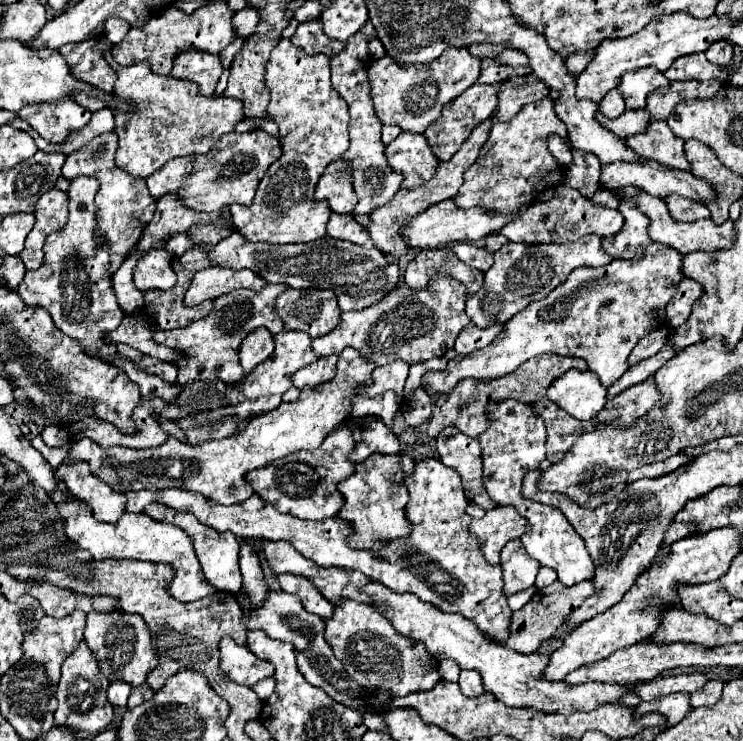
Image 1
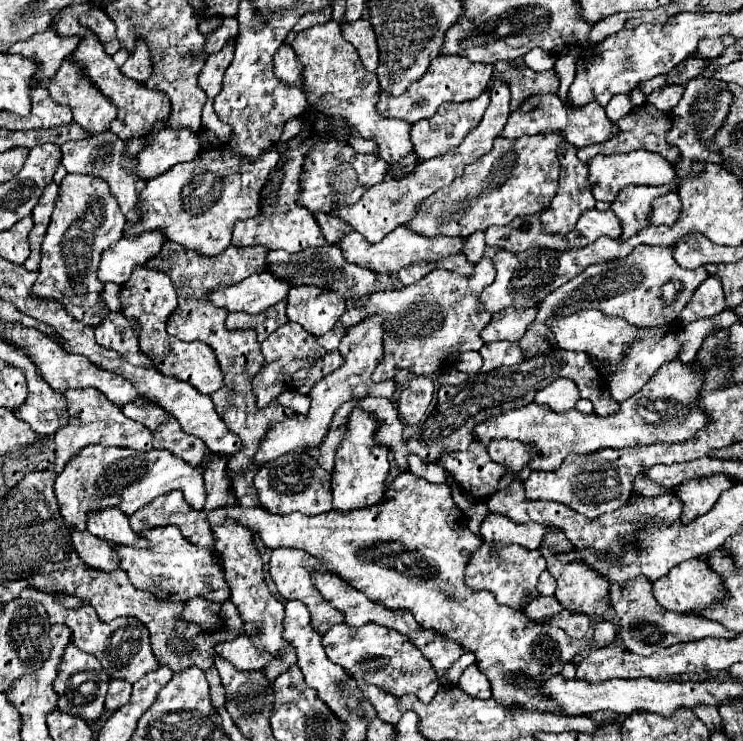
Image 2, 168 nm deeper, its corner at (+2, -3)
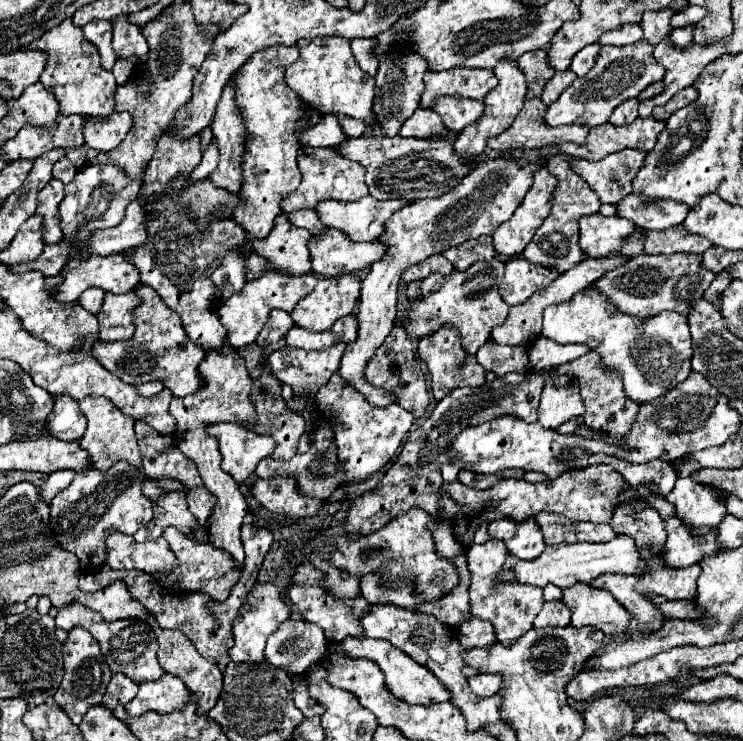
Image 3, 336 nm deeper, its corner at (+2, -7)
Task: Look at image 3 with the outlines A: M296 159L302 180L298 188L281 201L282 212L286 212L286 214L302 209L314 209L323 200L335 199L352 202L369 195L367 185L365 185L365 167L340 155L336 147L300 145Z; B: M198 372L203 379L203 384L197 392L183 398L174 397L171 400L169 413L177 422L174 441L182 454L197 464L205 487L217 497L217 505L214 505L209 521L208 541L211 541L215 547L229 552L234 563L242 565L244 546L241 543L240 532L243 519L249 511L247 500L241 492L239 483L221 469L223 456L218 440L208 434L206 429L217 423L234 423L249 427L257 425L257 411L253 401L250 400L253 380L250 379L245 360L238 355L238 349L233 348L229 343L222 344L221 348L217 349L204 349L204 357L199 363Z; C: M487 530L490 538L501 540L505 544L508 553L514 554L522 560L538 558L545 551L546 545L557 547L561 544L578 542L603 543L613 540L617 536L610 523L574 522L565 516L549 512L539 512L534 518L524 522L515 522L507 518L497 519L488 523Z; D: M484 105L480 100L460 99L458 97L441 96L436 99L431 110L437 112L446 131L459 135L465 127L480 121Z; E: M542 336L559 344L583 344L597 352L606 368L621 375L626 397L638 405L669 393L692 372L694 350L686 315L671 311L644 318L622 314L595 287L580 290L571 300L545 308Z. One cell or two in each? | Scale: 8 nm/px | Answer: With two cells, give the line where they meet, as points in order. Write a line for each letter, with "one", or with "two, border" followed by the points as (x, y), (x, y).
A: one
B: one
C: two, border (532, 518), (537, 522), (541, 530), (545, 545)
D: one
E: one

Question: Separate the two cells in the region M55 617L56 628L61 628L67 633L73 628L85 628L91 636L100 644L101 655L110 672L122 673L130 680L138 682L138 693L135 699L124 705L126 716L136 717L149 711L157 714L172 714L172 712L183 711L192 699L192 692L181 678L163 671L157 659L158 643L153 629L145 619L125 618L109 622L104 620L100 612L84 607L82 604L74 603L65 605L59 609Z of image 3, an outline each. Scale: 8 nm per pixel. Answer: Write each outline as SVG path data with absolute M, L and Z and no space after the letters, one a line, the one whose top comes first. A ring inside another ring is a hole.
M74 603L59 609L55 617L56 628L61 628L67 633L73 628L85 628L100 644L101 655L110 672L127 675L134 682L157 681L161 675L166 674L157 659L158 643L153 629L145 619L125 618L109 622L104 620L100 612Z
M166 673L157 681L138 683L137 696L124 708L128 717L141 716L149 711L172 714L183 711L192 698L192 692L181 678Z

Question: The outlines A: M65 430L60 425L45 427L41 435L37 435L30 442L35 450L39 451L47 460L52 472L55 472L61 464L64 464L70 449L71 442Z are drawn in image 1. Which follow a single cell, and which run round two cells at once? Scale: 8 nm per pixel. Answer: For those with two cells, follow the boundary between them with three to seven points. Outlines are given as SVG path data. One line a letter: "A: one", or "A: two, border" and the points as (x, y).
A: two, border (39, 436), (49, 446), (53, 447), (69, 442)

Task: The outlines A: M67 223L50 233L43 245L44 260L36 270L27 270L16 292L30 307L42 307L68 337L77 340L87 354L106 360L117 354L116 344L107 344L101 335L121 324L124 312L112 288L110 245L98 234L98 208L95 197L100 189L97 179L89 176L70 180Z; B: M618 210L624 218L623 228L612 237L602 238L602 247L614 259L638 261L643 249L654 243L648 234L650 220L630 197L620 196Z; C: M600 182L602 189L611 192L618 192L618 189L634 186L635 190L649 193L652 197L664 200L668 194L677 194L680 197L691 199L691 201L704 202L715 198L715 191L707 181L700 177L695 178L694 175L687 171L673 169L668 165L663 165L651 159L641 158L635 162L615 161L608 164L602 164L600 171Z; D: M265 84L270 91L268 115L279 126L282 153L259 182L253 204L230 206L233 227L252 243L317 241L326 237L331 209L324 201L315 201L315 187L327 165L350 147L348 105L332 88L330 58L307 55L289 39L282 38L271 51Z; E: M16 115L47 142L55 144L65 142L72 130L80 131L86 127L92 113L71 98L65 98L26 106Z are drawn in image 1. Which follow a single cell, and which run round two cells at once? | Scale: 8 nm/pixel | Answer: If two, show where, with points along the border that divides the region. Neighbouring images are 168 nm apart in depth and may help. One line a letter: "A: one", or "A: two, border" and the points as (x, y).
A: one
B: one
C: one
D: one
E: one

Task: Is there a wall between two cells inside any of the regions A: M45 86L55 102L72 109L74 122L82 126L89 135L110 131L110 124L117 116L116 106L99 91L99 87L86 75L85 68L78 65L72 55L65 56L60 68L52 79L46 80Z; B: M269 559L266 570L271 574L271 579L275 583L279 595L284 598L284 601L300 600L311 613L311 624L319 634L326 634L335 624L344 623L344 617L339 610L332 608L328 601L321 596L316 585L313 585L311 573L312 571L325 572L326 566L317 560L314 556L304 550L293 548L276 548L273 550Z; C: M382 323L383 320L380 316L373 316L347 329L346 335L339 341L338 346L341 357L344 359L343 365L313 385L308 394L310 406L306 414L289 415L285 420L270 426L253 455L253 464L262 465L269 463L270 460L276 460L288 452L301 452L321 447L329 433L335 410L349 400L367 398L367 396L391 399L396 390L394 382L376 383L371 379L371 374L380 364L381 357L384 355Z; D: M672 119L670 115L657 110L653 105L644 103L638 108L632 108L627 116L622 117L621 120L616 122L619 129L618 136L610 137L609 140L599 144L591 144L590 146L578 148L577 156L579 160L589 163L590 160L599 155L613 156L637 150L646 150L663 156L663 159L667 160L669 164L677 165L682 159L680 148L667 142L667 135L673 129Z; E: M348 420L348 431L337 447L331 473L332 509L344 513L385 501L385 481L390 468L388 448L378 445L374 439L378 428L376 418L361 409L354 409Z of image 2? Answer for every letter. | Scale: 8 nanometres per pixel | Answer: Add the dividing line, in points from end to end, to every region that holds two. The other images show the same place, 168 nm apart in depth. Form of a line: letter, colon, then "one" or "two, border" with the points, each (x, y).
A: one
B: one
C: one
D: one
E: one

